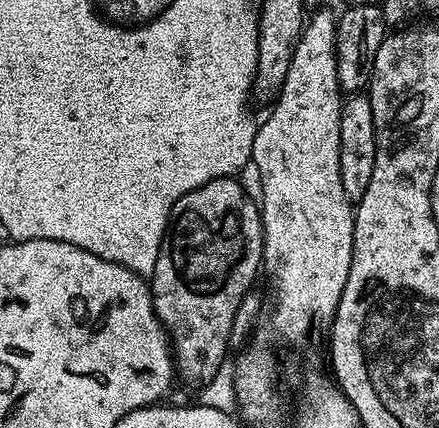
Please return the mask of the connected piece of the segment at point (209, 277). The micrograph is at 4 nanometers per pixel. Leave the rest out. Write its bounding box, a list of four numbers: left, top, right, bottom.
[150,177,264,385]

